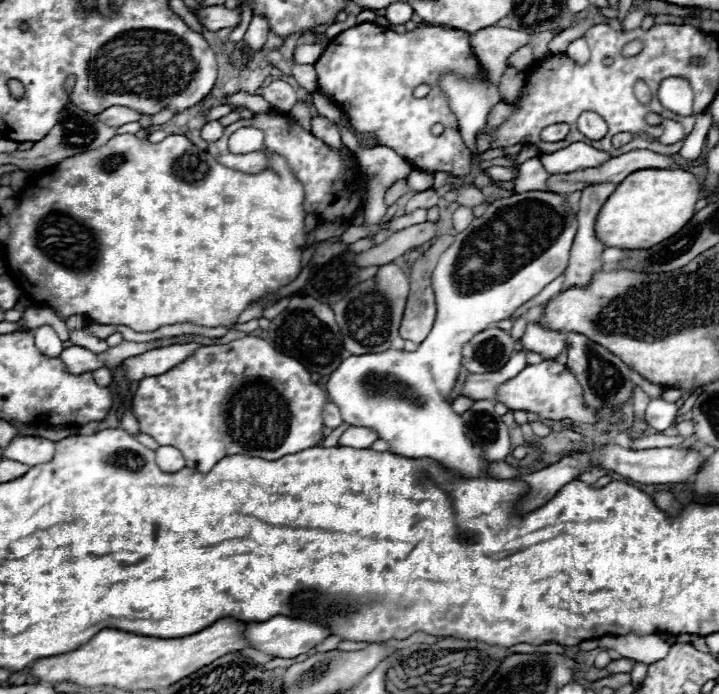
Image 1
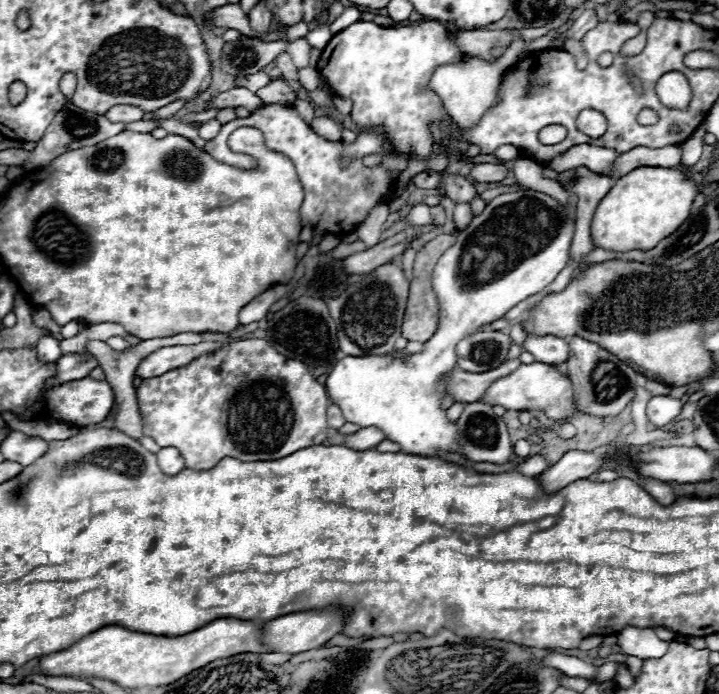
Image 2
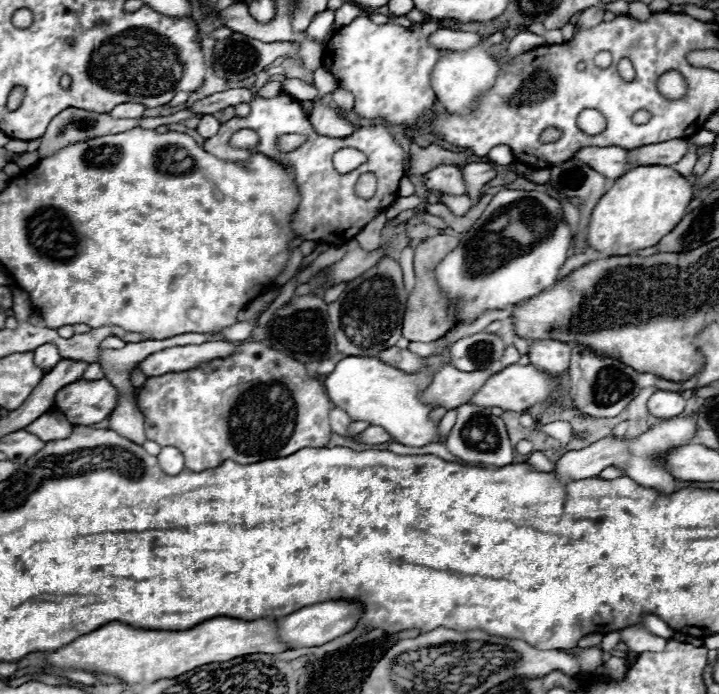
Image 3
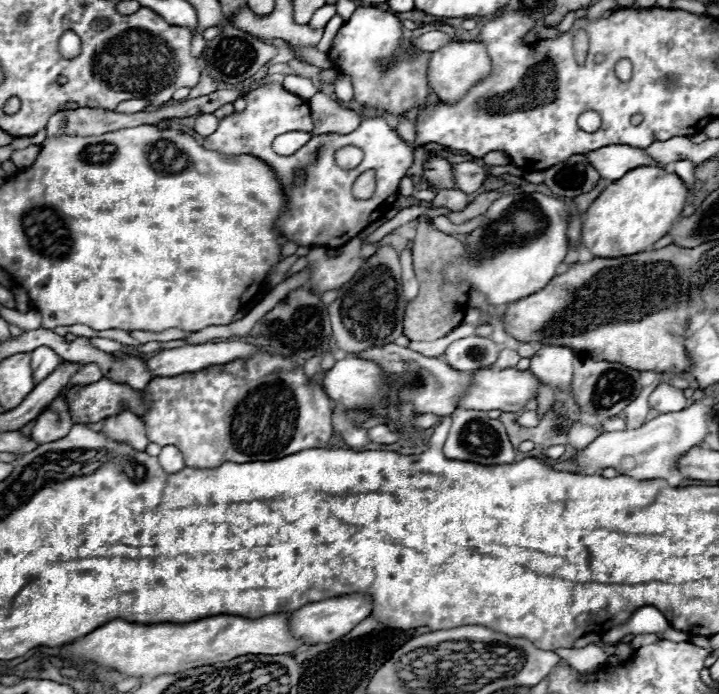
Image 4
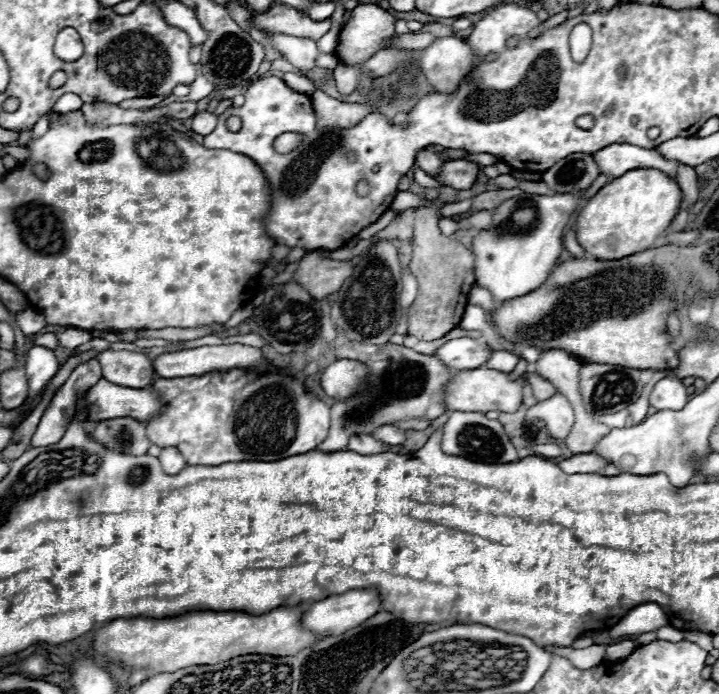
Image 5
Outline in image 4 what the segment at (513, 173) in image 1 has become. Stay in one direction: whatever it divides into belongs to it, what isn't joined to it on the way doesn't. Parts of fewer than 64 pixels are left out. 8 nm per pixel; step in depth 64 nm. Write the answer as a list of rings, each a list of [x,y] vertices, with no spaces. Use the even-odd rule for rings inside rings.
[[[462,162],[462,164],[454,164],[454,174],[456,174],[456,184],[462,192],[472,194],[476,192],[484,180],[490,176],[488,168],[478,164],[478,162]]]

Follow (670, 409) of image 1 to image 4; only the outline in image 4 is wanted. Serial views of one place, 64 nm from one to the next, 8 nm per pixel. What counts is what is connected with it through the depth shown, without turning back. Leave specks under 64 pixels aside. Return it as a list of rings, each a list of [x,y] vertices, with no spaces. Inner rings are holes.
[[[660,384],[650,396],[650,408],[654,408],[660,414],[680,412],[686,408],[686,398],[684,398],[682,390],[668,386],[668,384]]]

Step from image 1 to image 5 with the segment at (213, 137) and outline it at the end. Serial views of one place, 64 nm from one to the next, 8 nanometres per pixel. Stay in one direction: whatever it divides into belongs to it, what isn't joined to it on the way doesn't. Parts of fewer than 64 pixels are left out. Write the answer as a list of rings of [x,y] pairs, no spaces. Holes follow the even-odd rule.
[[[198,112],[194,118],[192,118],[192,130],[206,136],[210,134],[214,128],[216,128],[216,114],[212,112]]]

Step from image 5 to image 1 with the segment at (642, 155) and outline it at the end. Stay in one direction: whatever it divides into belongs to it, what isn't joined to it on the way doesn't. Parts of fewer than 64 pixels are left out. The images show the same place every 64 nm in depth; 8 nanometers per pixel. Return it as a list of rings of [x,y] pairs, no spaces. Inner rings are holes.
[[[574,142],[552,154],[540,156],[548,174],[566,174],[572,170],[584,170],[588,166],[600,166],[604,158],[610,158],[610,154],[596,150],[584,142]]]

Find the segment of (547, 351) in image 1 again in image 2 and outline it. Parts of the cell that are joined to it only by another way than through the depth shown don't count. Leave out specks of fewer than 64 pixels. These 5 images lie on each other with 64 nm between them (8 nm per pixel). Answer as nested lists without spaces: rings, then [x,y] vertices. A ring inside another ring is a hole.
[[[526,334],[524,350],[534,354],[536,362],[548,362],[552,366],[558,366],[568,358],[568,340],[558,336],[538,336],[538,334]]]

